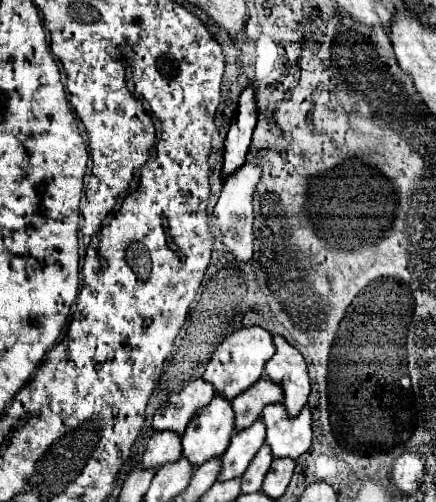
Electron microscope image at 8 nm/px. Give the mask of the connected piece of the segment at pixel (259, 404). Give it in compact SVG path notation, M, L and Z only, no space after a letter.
M262 375L252 387L232 399L232 407L236 413L236 431L250 427L262 413L268 403L276 403L284 399L284 389L280 383L274 383Z

